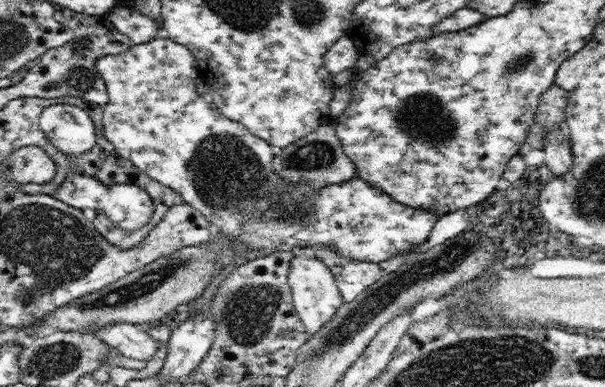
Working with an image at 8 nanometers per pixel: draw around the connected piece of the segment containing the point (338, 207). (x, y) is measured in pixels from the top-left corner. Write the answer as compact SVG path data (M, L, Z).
M153 38L146 43L136 44L130 46L125 52L116 55L105 55L97 60L97 66L95 69L99 71L102 81L105 83L108 92L108 101L102 106L102 125L104 135L115 149L118 156L131 159L131 162L146 176L160 182L163 186L172 188L176 193L183 197L183 200L187 202L192 208L199 210L210 224L218 226L222 234L237 241L237 244L245 243L247 245L243 250L247 250L248 247L259 250L263 248L277 248L279 246L297 246L310 247L311 249L317 248L317 246L333 245L337 249L337 255L341 253L343 257L351 260L362 260L369 262L381 262L405 251L415 250L415 248L421 246L421 244L428 245L431 241L431 232L439 223L443 215L439 213L429 213L429 211L423 211L421 209L415 209L403 206L396 200L393 200L386 192L373 188L368 182L365 182L362 178L355 176L351 180L345 180L345 182L339 184L329 184L321 190L315 190L312 186L299 182L297 186L293 186L288 182L285 182L279 175L275 176L273 168L271 168L271 158L273 158L273 152L271 152L270 144L266 140L253 135L243 123L228 119L223 116L222 112L214 104L208 104L203 95L197 93L197 87L195 87L195 80L198 78L198 69L196 66L195 57L193 53L184 45L171 40L170 38Z

